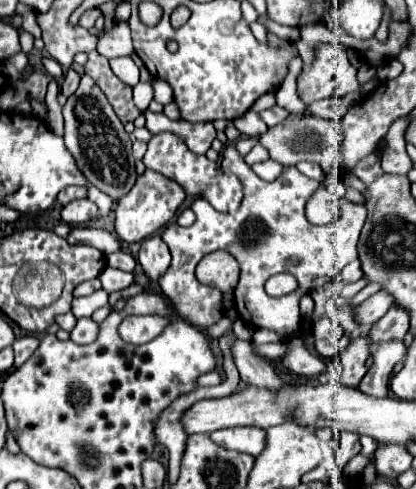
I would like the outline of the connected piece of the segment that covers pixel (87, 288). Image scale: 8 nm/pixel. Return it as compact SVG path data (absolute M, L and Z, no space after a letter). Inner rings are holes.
M95 278L79 284L79 286L77 286L73 291L73 296L74 297L88 296L101 288L102 288L101 282L99 281L98 278Z

